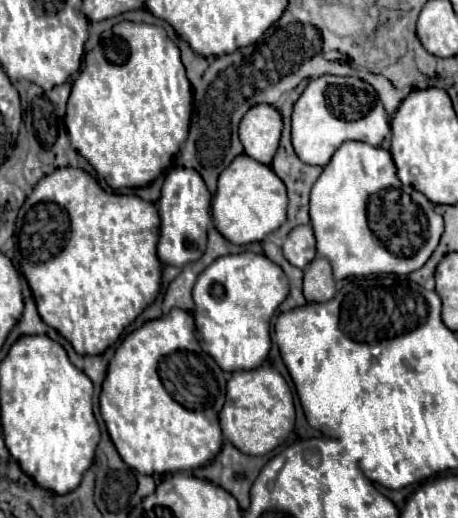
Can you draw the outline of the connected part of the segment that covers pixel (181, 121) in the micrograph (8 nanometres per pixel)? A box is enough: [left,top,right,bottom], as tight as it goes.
[65,21,193,187]

